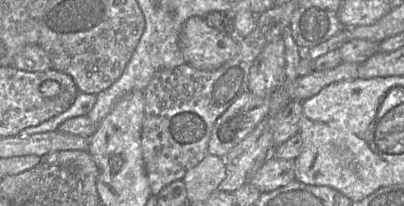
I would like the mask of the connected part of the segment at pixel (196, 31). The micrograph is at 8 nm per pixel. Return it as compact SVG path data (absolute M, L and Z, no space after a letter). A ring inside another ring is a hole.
M192 16L182 26L179 46L185 64L196 69L220 67L239 51L239 39L210 27L203 17Z

